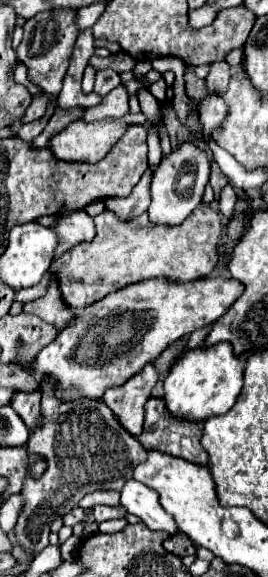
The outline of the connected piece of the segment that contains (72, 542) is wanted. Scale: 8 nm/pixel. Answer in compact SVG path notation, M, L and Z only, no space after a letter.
M74 535L70 536L61 546L61 555L64 561L71 561L74 559L75 555L73 551L78 548L78 544L80 543L80 539Z

